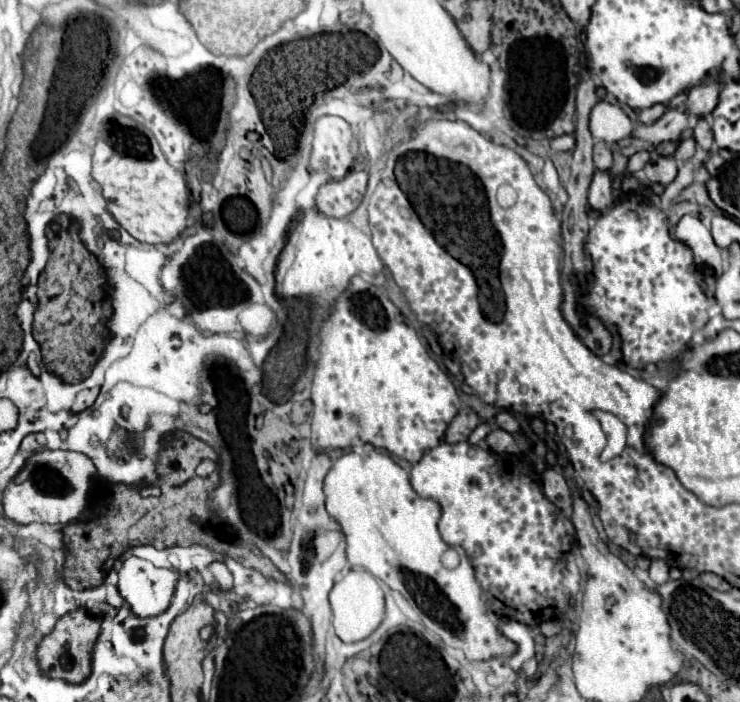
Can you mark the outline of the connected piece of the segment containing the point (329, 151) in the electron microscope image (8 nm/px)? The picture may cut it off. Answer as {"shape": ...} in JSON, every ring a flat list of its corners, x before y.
{"shape":[[321,116,315,122,311,156,321,156,331,164,331,180,341,180,353,164,353,132,351,126,339,116]]}

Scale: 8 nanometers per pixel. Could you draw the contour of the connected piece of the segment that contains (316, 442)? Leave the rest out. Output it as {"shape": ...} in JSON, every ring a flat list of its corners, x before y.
{"shape":[[353,278,349,288,335,300,333,310,319,326,319,360,311,388,311,446,315,452,329,448,355,448,373,444,415,464,421,456,443,442,445,430,461,408,455,386,439,364,429,356,417,332,403,322,397,306,387,294,361,278]]}

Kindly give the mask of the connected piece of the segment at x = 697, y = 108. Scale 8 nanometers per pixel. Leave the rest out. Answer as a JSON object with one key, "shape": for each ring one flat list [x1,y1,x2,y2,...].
{"shape":[[711,72,701,86,691,88,687,92,687,112,693,114,695,118,711,116,711,112,719,100,719,90,721,90,719,82,721,80,719,80,717,72]]}

